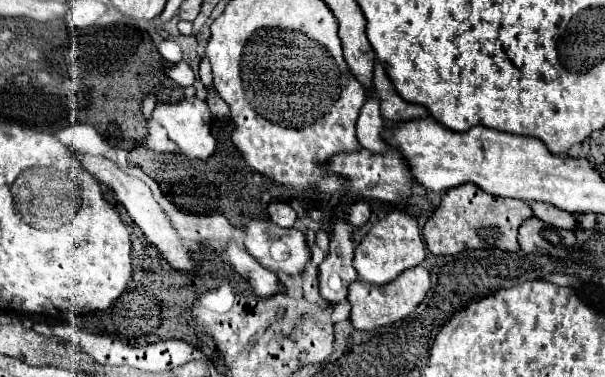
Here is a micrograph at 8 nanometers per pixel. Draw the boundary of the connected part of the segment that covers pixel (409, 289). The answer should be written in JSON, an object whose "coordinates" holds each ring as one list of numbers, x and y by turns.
{"coordinates":[[422,265,404,271,398,279,394,279,394,283,386,283,386,287,370,287,370,283,354,281,354,285,350,285,348,289,348,301,352,305,350,321,358,331,372,331,378,327,392,325,414,313,416,307,424,301,428,289,430,289,430,273]]}

